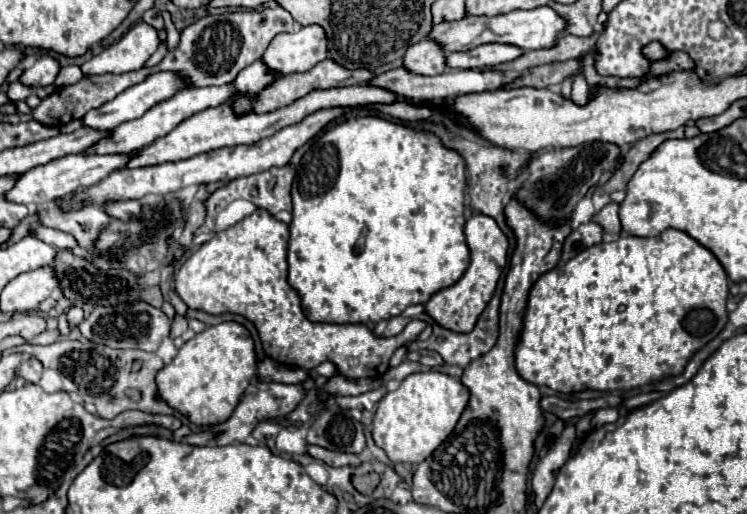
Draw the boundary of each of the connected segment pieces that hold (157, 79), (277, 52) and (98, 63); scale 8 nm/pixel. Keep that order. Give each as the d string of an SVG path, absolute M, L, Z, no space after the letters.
M158 72L158 74L148 76L144 82L140 82L140 84L136 84L136 86L128 88L126 92L118 94L114 100L106 102L104 106L100 106L100 108L96 108L96 110L90 110L82 120L84 120L86 126L96 128L96 130L114 130L114 128L116 128L118 124L122 124L122 122L140 118L146 110L150 110L152 106L156 106L156 104L160 104L160 102L172 98L176 92L184 90L186 86L188 86L186 76L182 76L182 74L178 74L178 72Z
M312 24L290 34L278 34L266 48L262 60L272 72L286 76L292 72L306 72L328 56L326 30Z
M138 20L120 40L98 56L82 64L84 74L124 74L144 66L144 62L156 52L160 40L154 26Z

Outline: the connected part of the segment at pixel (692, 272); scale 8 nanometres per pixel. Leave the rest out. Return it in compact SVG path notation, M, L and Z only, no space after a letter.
M668 228L654 238L620 236L614 242L594 244L594 246L582 250L580 254L576 254L566 264L556 266L554 270L542 274L536 280L536 284L528 296L528 306L526 306L526 314L522 320L522 332L520 332L516 350L514 350L516 370L524 380L528 380L536 386L548 386L560 394L572 394L572 392L580 392L580 390L602 390L602 392L604 390L632 390L632 388L648 386L648 384L658 382L666 376L682 374L688 360L694 356L694 352L718 336L718 332L724 328L724 324L728 320L726 298L728 298L728 276L726 276L722 264L708 248L704 248L700 242L696 242L692 236L688 236L682 230Z

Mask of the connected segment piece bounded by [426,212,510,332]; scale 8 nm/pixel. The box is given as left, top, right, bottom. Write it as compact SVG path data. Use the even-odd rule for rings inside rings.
M474 214L464 228L466 242L470 248L470 266L464 272L464 276L454 282L448 288L438 290L428 302L426 302L426 312L444 328L456 330L456 332L470 332L480 316L480 312L486 308L488 300L492 298L498 278L502 276L506 264L508 264L508 236L498 228L496 220L492 216L482 216Z

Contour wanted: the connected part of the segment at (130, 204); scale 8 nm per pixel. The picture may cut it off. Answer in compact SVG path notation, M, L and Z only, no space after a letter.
M124 200L124 202L114 202L106 206L106 212L118 220L132 220L138 218L142 212L142 202L140 200Z

